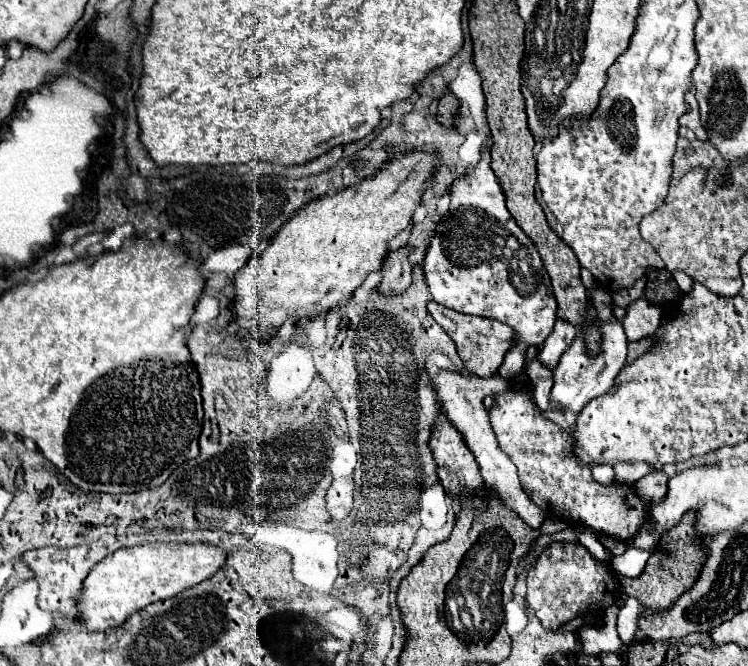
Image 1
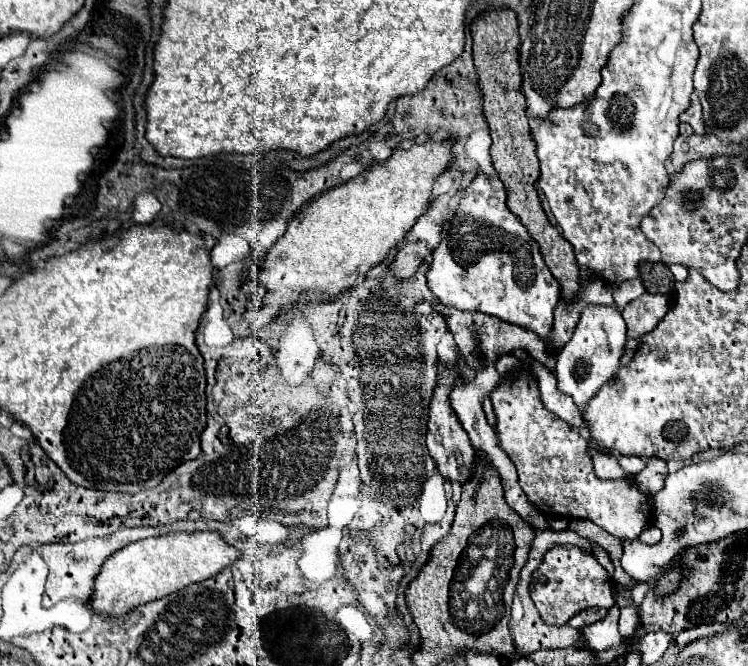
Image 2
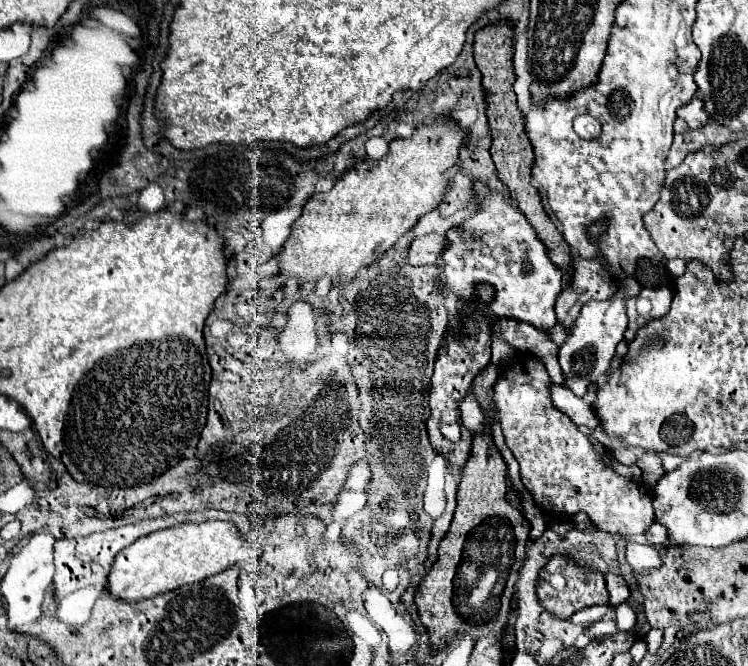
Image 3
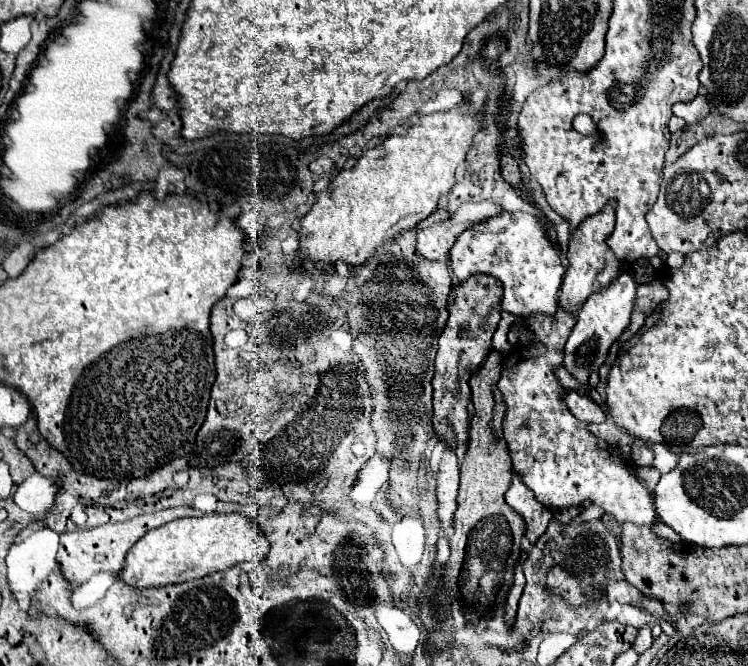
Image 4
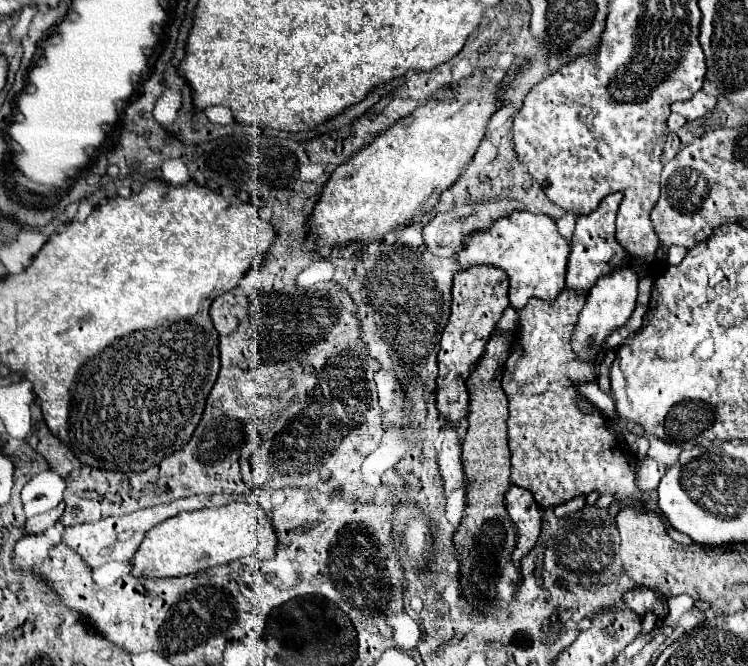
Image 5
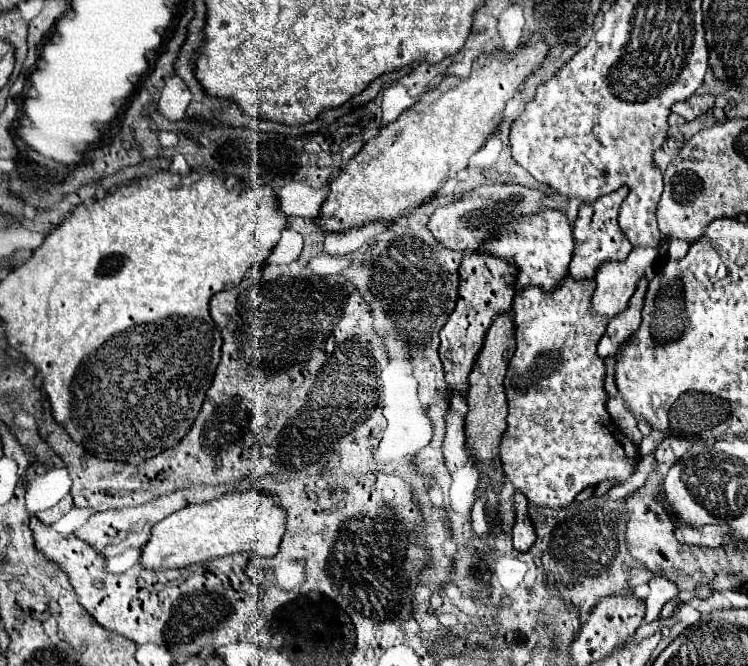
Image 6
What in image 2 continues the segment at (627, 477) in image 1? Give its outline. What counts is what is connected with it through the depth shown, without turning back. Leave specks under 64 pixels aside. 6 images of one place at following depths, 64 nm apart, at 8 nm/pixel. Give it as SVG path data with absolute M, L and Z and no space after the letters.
M618 456L618 462L620 462L620 466L622 466L622 470L626 472L628 478L634 478L646 466L646 462L642 458L636 458L636 456Z

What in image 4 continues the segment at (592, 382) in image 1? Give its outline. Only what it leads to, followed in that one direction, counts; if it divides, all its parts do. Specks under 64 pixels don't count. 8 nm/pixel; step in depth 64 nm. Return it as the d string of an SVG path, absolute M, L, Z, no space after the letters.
M620 274L610 288L604 288L602 292L592 294L586 304L578 312L578 320L572 328L572 334L564 346L564 368L580 382L588 384L588 378L592 372L598 372L600 366L606 362L608 352L612 344L620 338L620 334L630 324L630 314L634 308L634 296L636 296L636 282L630 274Z

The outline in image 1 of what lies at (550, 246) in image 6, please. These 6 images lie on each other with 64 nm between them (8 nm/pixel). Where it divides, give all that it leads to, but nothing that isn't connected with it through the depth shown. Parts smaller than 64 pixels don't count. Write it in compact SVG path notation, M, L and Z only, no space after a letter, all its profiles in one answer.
M488 136L486 150L480 158L480 162L472 168L470 174L464 174L456 178L448 186L450 194L450 208L448 212L440 218L434 238L428 246L426 260L424 260L424 276L426 284L430 288L432 300L438 304L444 304L456 312L462 314L472 314L472 316L482 316L482 318L494 318L510 328L514 328L514 346L506 352L504 364L500 368L500 374L504 378L512 378L522 372L524 360L526 360L526 350L534 344L544 344L544 340L550 336L554 330L556 322L556 306L554 306L554 294L550 286L548 272L540 260L540 254L534 246L534 242L524 234L524 230L516 224L512 214L506 208L502 188L490 168L490 146L492 138Z

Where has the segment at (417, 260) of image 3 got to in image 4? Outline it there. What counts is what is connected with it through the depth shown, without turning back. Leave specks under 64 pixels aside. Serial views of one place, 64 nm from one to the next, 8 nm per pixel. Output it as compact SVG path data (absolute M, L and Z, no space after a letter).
M438 222L430 228L418 230L416 234L416 252L426 260L448 260L448 252L456 240L456 236L468 228L470 224L452 224Z

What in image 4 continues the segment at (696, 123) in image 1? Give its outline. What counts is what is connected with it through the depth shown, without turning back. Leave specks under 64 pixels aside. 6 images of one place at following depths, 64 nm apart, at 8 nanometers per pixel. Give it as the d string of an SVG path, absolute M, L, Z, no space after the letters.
M696 96L690 102L676 104L672 110L674 110L674 114L678 118L684 118L688 124L696 124L698 120L702 120L702 118L706 118L710 114L710 104L708 104L708 100L704 96Z

